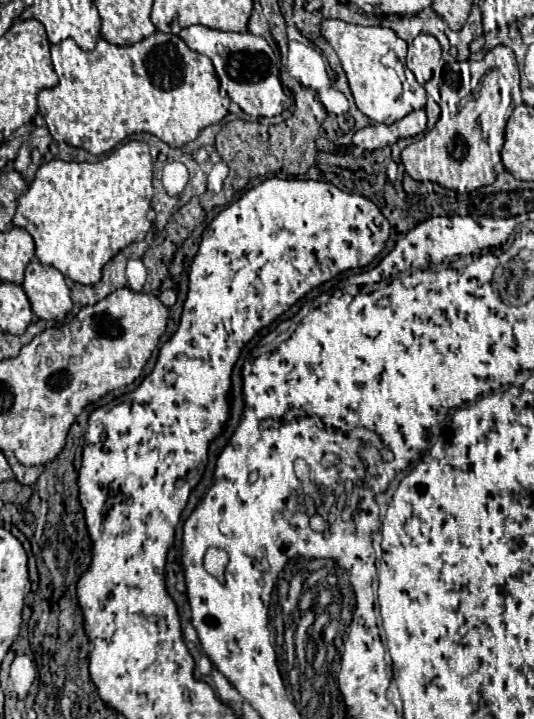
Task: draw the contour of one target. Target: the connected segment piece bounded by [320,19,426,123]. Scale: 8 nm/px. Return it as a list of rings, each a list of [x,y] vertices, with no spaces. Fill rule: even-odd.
[[[324,19],[320,25],[322,37],[334,47],[350,83],[356,107],[376,123],[394,123],[414,110],[425,108],[426,91],[403,63],[407,43],[392,29],[350,25],[338,19]]]

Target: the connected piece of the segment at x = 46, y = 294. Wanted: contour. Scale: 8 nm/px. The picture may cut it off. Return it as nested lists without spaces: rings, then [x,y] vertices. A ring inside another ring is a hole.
[[[32,259],[26,267],[22,289],[30,299],[32,311],[40,319],[62,323],[72,309],[70,289],[64,275],[50,265],[42,265],[38,259]]]

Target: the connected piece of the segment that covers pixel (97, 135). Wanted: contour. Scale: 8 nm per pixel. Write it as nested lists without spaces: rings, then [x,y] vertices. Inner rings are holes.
[[[156,31],[130,47],[116,47],[100,37],[92,51],[82,51],[72,39],[64,39],[52,45],[52,65],[60,83],[38,93],[38,113],[44,117],[45,125],[56,141],[82,147],[92,155],[112,151],[132,133],[152,133],[170,147],[182,147],[204,127],[222,121],[230,106],[227,93],[220,90],[212,61],[206,55],[192,51],[178,35],[162,31]]]

